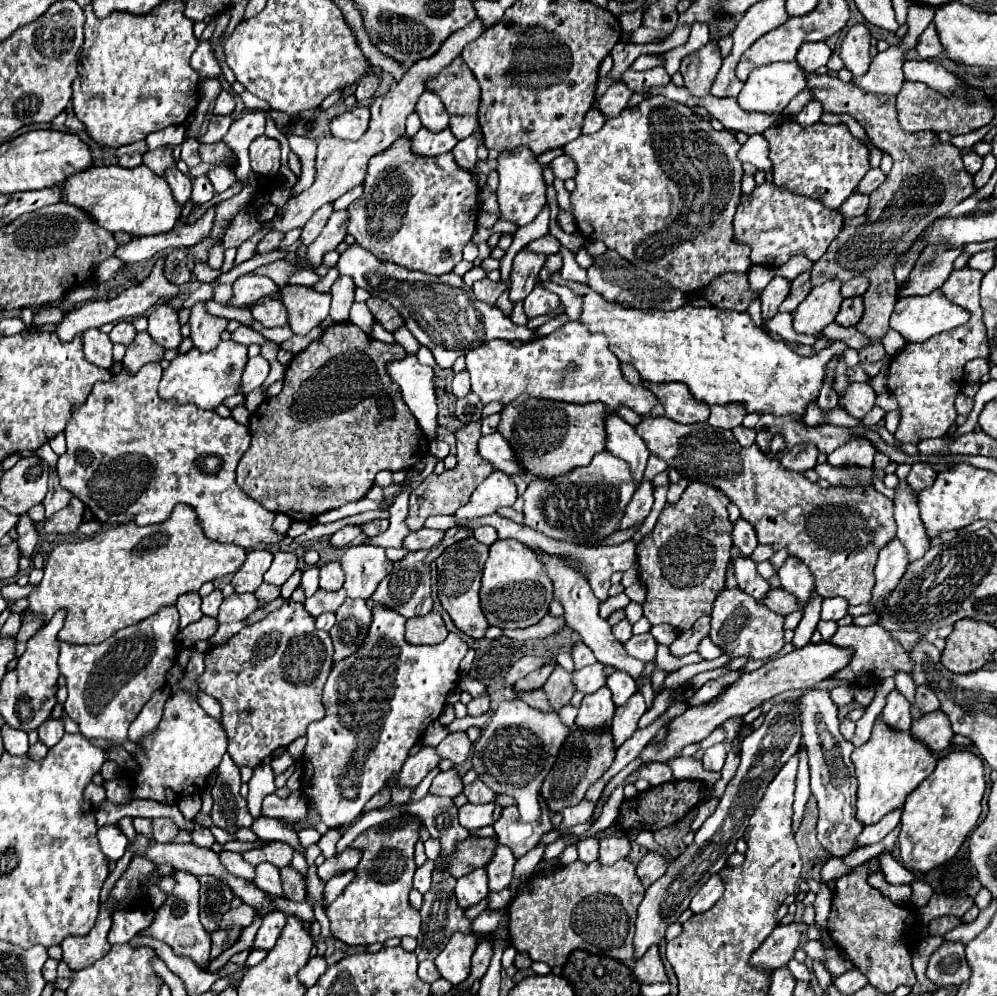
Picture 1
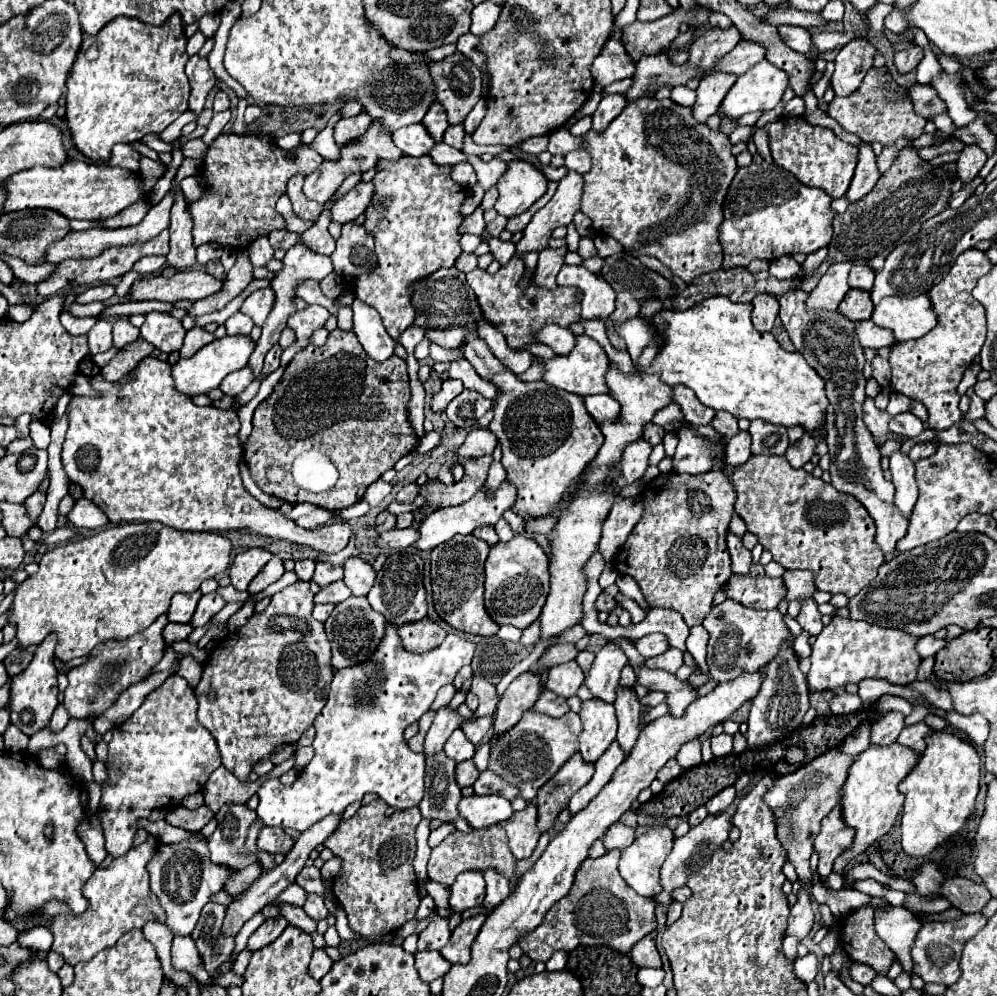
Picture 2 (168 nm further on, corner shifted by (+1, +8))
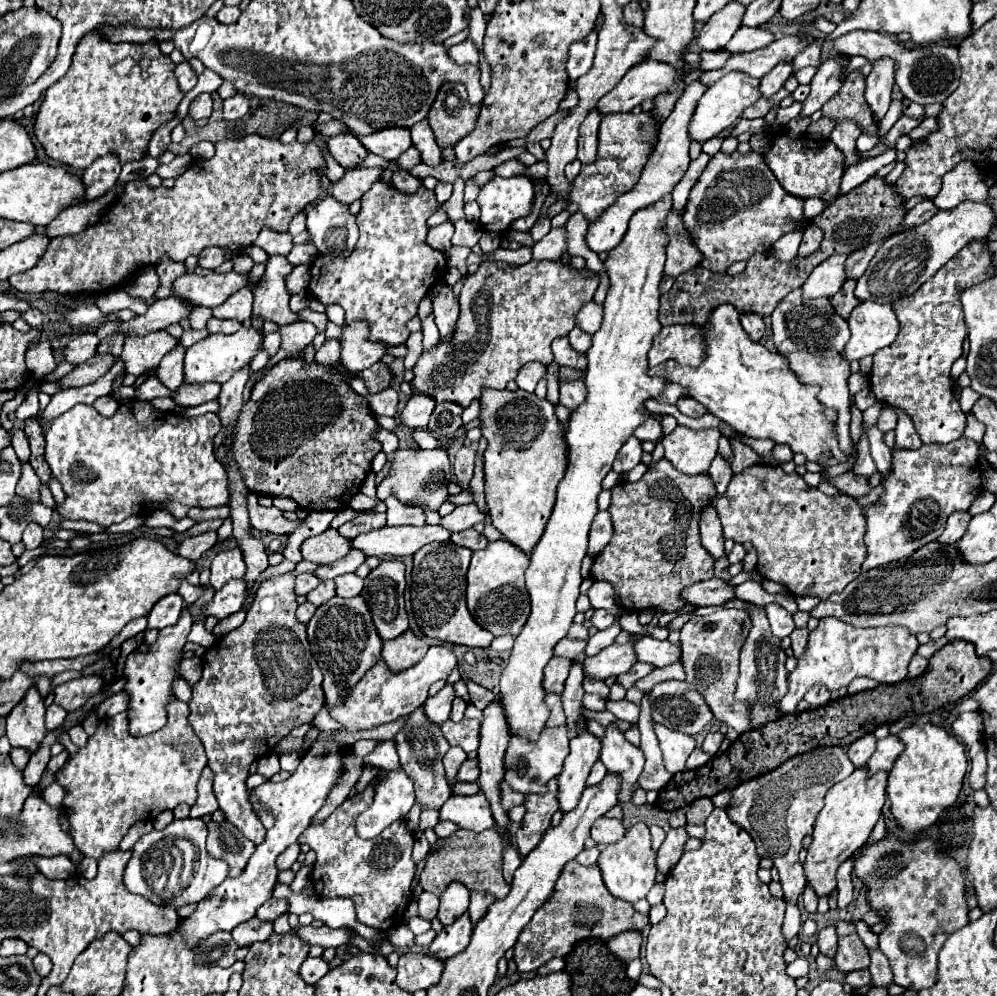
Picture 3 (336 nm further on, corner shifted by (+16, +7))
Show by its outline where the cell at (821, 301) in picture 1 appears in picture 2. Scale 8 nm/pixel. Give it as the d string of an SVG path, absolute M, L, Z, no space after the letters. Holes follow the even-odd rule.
M849 262L833 264L819 280L817 288L809 294L805 306L807 310L837 310L839 302L847 294L847 274L851 270Z

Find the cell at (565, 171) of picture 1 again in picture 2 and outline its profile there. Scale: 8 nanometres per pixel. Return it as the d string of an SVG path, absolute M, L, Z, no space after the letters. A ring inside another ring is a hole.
M575 150L575 152L569 152L563 156L565 158L565 166L569 170L575 170L579 174L585 174L589 168L591 168L591 158L585 150Z

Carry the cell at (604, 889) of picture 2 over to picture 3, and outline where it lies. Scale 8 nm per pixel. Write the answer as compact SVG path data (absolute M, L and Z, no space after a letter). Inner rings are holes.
M572 859L564 865L564 873L558 877L552 897L534 913L526 929L520 931L514 945L514 961L518 965L518 971L536 971L552 957L568 955L574 943L582 939L596 937L608 941L622 931L642 931L646 925L648 915L636 913L628 901L620 901L608 893L596 865L584 867Z

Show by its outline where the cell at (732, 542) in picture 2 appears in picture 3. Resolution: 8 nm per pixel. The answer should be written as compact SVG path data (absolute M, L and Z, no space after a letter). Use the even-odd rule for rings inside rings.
M714 503L708 505L708 509L704 509L704 513L700 513L700 537L702 537L704 549L706 549L714 559L724 557L722 525L720 525L720 519L718 519L718 513L716 513Z

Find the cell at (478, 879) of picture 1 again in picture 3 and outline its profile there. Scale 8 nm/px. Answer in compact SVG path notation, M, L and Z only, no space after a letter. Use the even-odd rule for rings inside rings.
M452 883L440 897L440 909L438 909L438 919L442 925L454 923L462 913L468 911L468 897L470 891L464 889L462 883Z

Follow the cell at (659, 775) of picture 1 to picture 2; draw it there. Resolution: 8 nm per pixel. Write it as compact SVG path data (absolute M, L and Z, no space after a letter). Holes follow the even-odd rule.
M671 758L659 772L657 772L657 780L659 782L663 782L663 784L667 784L667 782L671 782L673 778L677 778L679 774L681 774L683 770L679 768L679 764L677 764L677 760L675 758Z

